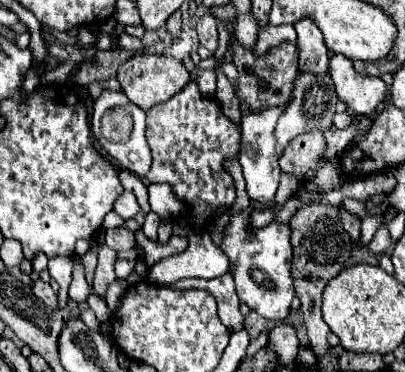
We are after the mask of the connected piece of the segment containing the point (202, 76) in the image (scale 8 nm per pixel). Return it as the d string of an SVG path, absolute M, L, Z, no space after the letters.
M197 70L195 82L203 96L209 96L209 98L215 96L215 72L213 70Z

